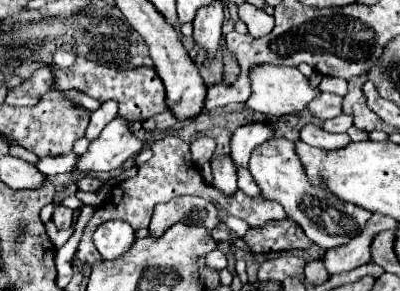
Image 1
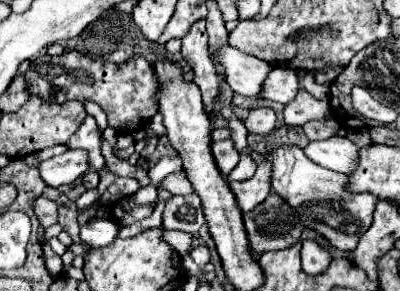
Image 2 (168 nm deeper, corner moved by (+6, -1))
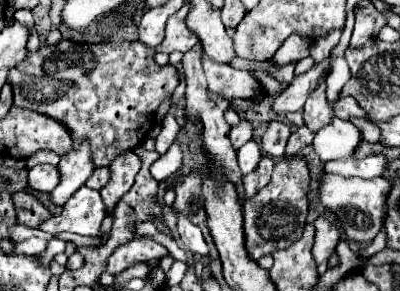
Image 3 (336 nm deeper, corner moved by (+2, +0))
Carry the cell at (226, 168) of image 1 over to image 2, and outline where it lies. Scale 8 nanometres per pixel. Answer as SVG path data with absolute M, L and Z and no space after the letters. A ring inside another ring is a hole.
M231 138L227 140L221 140L221 142L215 142L213 144L213 154L215 154L215 160L219 164L219 170L227 176L239 162L239 152L233 144Z

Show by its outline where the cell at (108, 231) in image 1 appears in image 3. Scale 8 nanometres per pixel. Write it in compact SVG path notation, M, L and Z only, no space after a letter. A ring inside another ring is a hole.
M81 187L77 193L69 197L63 211L57 217L51 217L41 225L43 231L49 233L77 233L87 237L97 237L101 231L101 221L105 219L105 205L101 203L101 195L95 189Z

